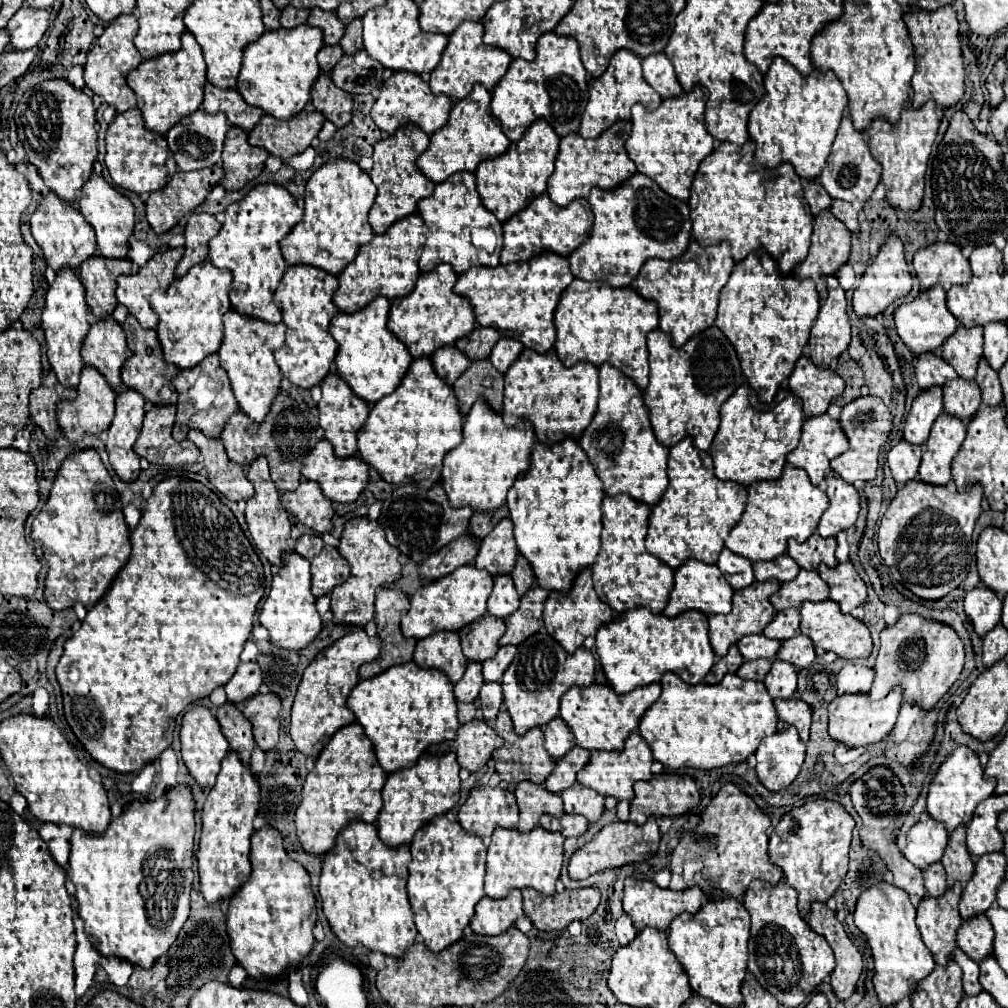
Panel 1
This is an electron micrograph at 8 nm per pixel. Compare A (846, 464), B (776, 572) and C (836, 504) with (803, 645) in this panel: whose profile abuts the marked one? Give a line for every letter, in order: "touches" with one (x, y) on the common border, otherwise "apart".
A: apart
B: apart
C: apart

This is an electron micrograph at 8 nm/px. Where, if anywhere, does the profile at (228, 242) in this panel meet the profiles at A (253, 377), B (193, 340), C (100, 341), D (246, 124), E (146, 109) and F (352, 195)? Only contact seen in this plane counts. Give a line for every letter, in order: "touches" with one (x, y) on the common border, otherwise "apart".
A: touches (255, 318)
B: touches (231, 279)
C: apart
D: apart
E: apart
F: touches (286, 235)

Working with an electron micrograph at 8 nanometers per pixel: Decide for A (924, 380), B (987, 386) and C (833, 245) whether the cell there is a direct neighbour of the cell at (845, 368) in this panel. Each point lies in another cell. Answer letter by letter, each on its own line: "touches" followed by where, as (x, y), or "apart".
A: apart
B: apart
C: apart

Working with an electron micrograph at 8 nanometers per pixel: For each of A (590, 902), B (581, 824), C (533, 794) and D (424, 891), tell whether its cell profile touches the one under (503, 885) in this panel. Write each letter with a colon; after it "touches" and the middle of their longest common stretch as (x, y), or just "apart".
A: touches (537, 891)
B: touches (552, 831)
C: touches (526, 831)
D: touches (485, 873)

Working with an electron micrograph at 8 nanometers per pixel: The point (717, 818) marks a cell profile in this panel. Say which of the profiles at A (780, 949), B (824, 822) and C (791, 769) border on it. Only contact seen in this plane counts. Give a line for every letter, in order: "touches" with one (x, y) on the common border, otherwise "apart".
A: touches (760, 880)
B: touches (768, 855)
C: apart

